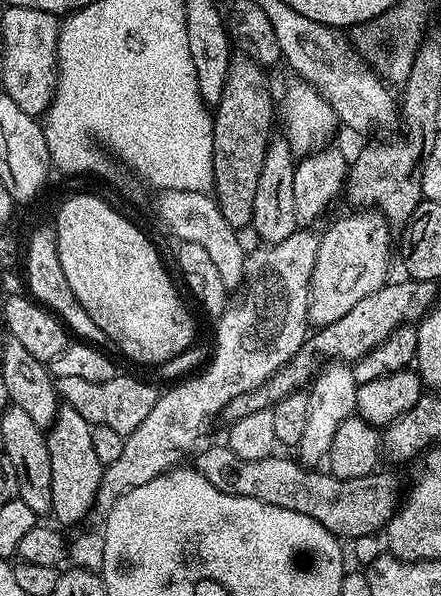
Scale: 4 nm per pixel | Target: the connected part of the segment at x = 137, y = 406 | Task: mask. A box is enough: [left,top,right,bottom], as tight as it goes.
[55,375,158,435]

